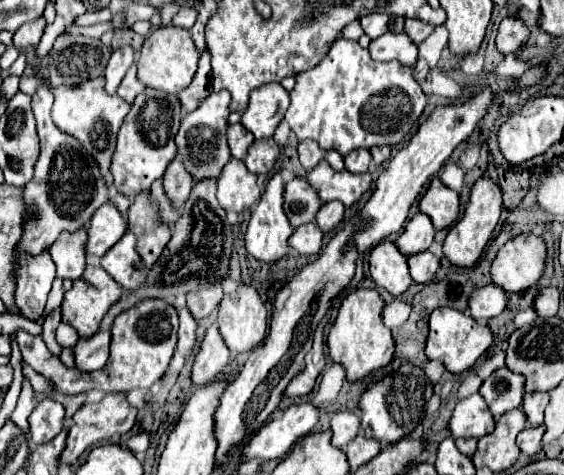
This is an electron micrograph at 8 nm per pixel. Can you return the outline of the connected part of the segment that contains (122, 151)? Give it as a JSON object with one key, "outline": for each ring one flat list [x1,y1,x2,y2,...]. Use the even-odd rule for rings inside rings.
{"outline":[[146,87,132,103,130,113,126,115,120,131,118,145,112,157,112,175,116,189,126,197,136,197,140,191,146,191,158,177,164,175,166,165,176,155,176,131,182,119,182,105,176,95,164,95,152,87]]}

